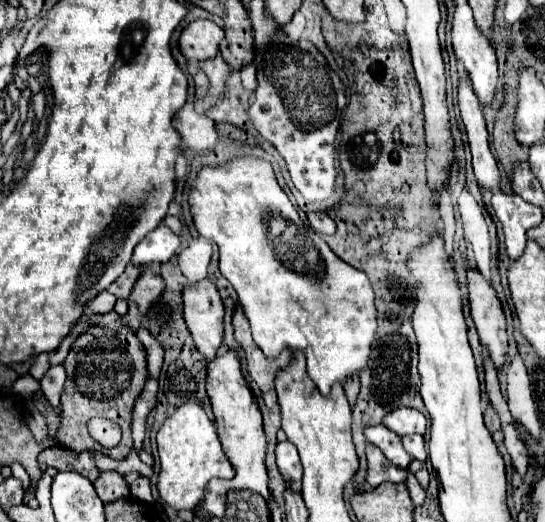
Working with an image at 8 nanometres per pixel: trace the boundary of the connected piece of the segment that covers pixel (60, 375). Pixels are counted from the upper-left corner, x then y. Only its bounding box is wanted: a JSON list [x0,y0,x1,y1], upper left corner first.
[40,364,67,420]

